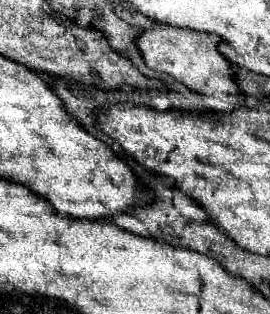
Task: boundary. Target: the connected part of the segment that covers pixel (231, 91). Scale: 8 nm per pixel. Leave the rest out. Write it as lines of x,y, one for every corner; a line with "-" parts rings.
153,24
143,28
137,46
143,52
145,64
153,70
161,70
175,80
183,82
187,88
203,94
203,96
237,96
241,94
235,72
231,70
231,62
217,50
221,38
207,32
193,32
189,28
171,28
165,24

